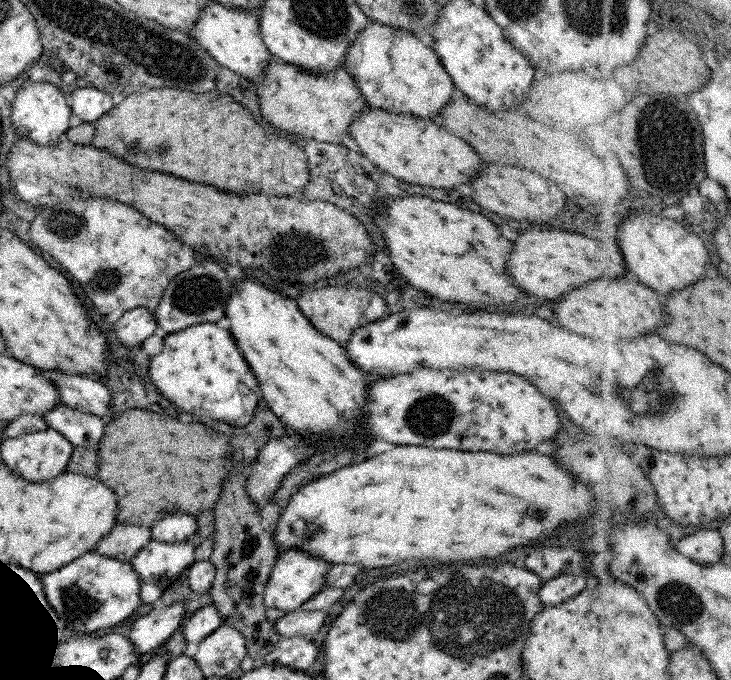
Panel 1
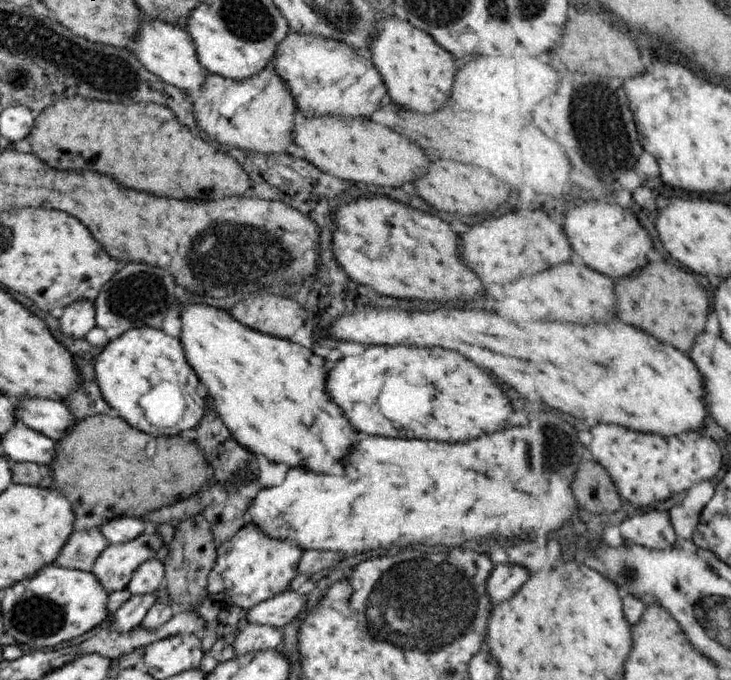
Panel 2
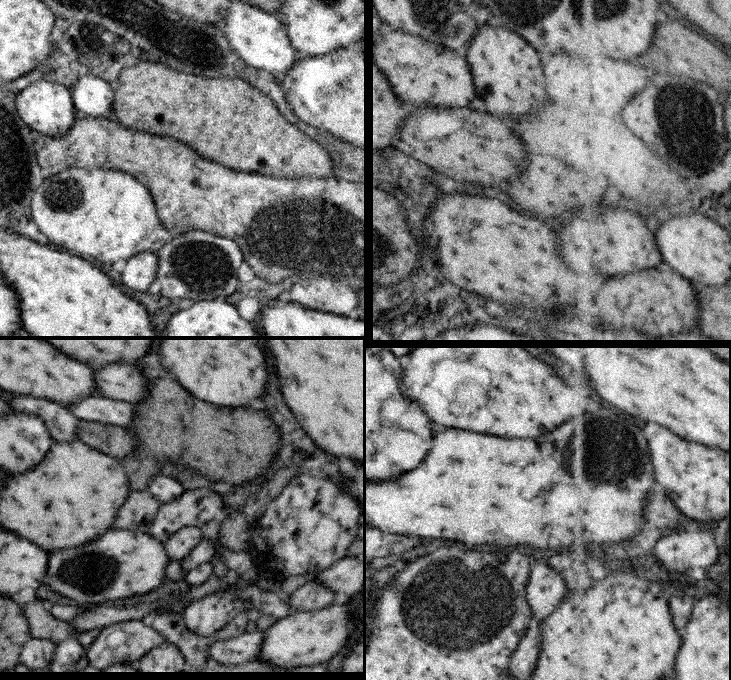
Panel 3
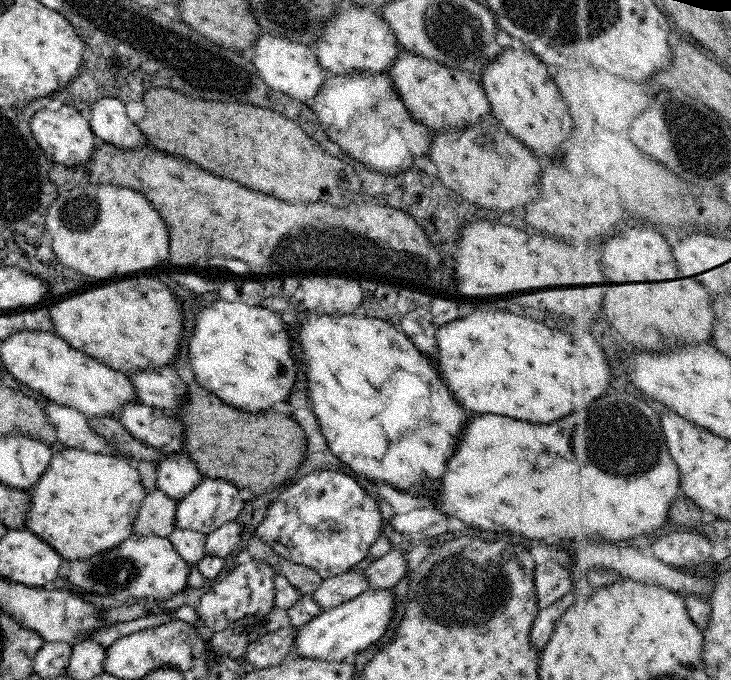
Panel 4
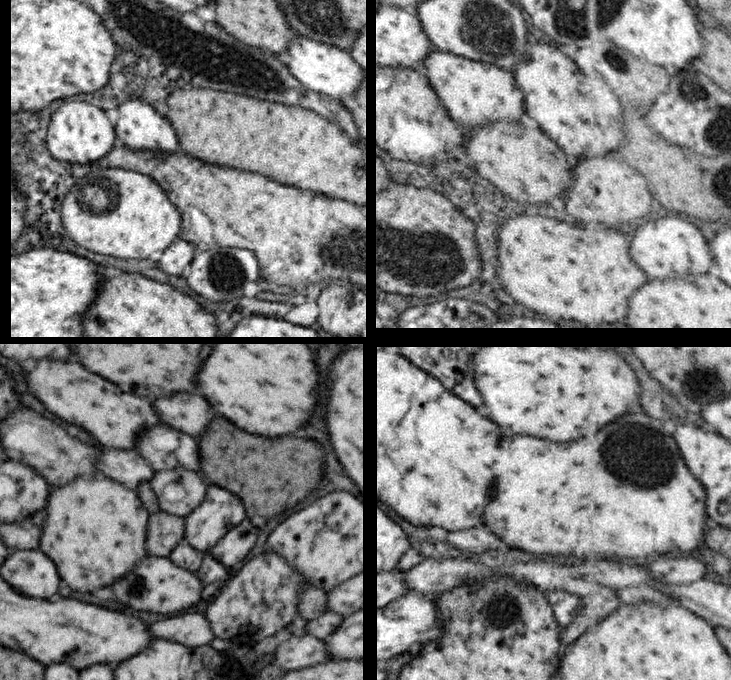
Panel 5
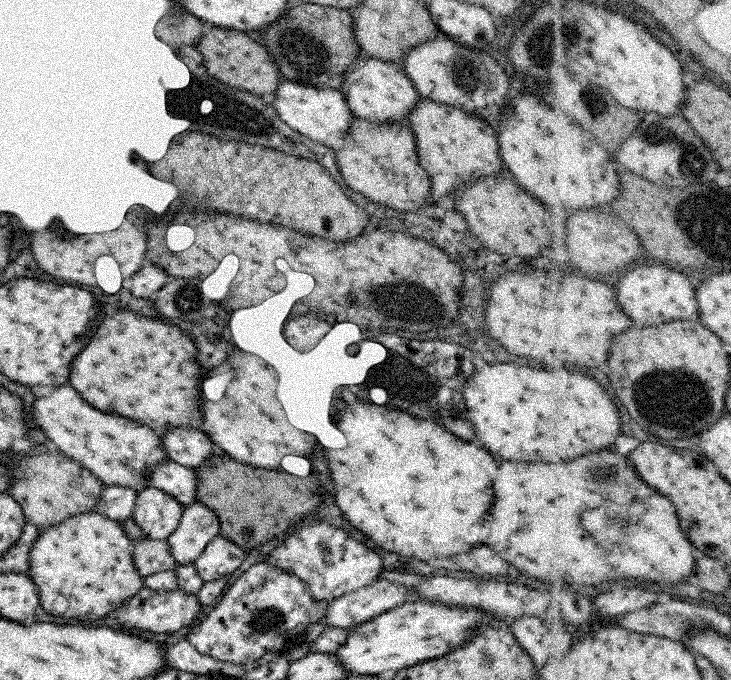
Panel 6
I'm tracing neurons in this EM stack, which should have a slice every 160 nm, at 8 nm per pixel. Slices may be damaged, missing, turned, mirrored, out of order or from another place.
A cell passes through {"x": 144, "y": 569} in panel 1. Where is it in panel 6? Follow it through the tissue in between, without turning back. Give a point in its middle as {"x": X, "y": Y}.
{"x": 198, "y": 526}

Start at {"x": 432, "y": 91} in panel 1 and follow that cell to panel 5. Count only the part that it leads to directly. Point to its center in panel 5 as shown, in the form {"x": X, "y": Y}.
{"x": 471, "y": 93}

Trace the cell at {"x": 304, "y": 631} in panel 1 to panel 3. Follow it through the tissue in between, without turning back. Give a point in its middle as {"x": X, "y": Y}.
{"x": 349, "y": 577}

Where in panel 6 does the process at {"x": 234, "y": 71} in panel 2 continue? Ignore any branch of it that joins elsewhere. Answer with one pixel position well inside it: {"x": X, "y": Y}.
{"x": 375, "y": 91}

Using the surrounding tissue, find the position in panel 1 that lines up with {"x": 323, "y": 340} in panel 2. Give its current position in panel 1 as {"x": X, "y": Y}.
{"x": 397, "y": 349}

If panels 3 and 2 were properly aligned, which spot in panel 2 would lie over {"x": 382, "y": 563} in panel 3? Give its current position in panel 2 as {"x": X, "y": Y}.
{"x": 346, "y": 574}

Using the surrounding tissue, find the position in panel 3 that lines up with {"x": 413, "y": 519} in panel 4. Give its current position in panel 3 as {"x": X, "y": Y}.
{"x": 411, "y": 535}

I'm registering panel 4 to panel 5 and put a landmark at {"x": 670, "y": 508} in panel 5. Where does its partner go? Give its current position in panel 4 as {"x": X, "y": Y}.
{"x": 659, "y": 496}

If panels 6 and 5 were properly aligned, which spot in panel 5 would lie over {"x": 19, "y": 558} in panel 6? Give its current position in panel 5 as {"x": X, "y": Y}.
{"x": 41, "y": 538}

